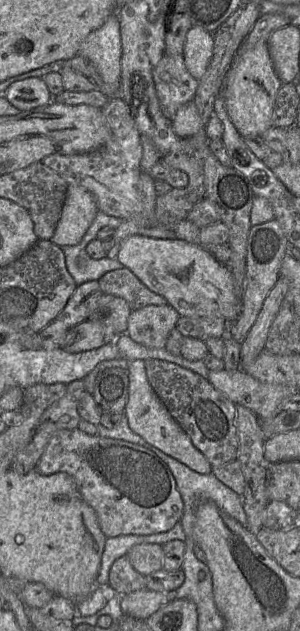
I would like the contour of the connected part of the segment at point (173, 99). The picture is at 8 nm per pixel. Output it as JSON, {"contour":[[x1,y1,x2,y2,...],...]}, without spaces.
{"contour":[[167,53,155,66,153,79,162,112,170,120,182,105,194,100,199,84,187,70,183,55]]}

